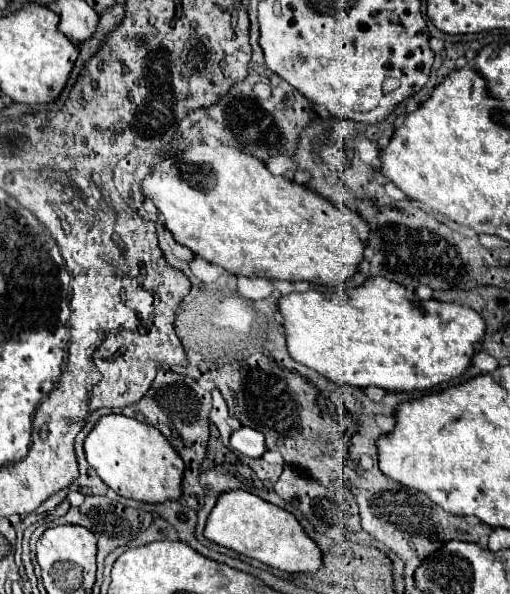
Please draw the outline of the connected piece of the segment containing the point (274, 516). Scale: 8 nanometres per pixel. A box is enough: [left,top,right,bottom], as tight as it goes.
[203,489,321,573]

